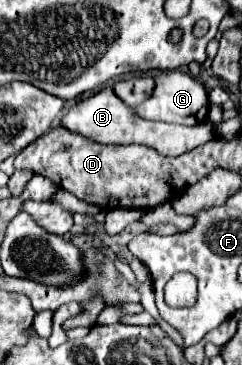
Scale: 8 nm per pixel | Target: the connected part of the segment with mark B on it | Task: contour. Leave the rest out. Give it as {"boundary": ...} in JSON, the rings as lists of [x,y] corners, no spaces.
{"boundary":[[[102,88],[90,98],[84,98],[70,106],[66,116],[62,118],[62,128],[80,134],[88,140],[94,140],[98,144],[144,144],[148,148],[154,148],[162,156],[180,156],[184,152],[190,152],[192,148],[206,144],[214,138],[216,124],[206,120],[196,126],[180,126],[180,124],[166,124],[166,122],[152,122],[142,120],[140,116],[134,116],[130,108],[114,94],[112,88]]]}

